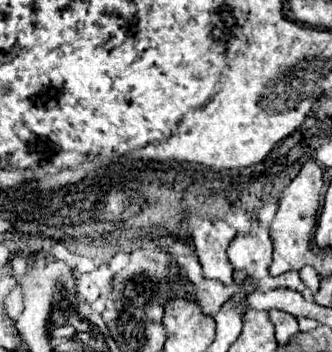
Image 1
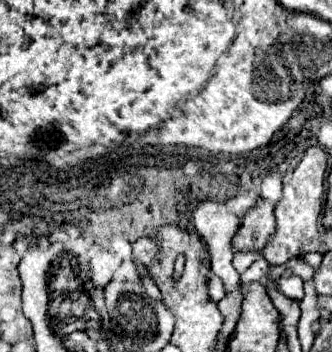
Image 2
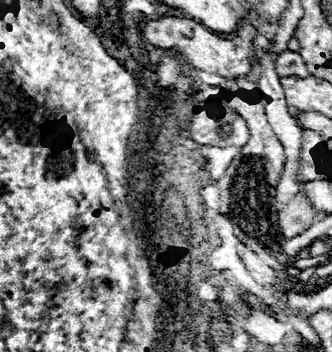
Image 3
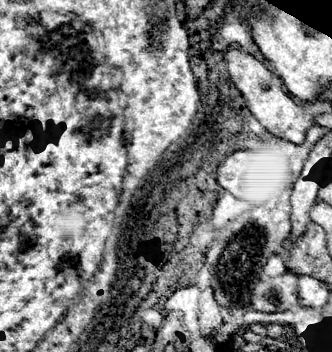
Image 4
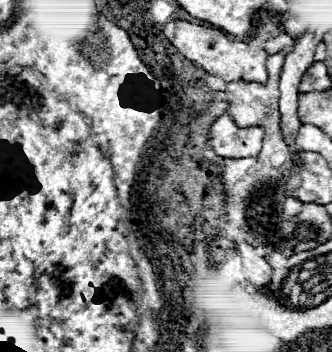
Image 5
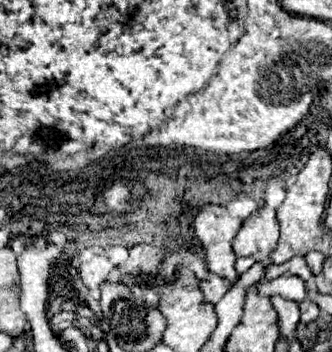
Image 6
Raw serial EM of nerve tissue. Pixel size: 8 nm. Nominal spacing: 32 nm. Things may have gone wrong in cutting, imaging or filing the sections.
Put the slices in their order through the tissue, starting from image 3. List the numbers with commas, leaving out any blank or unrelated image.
3, 4, 5, 1, 6, 2

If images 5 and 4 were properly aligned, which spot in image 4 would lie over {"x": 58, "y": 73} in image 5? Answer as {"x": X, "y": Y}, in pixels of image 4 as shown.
{"x": 115, "y": 48}

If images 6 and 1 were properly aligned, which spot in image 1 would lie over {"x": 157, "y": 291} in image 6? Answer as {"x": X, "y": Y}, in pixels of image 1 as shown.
{"x": 159, "y": 300}

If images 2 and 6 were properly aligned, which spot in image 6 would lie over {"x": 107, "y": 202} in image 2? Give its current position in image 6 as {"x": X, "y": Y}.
{"x": 106, "y": 207}

